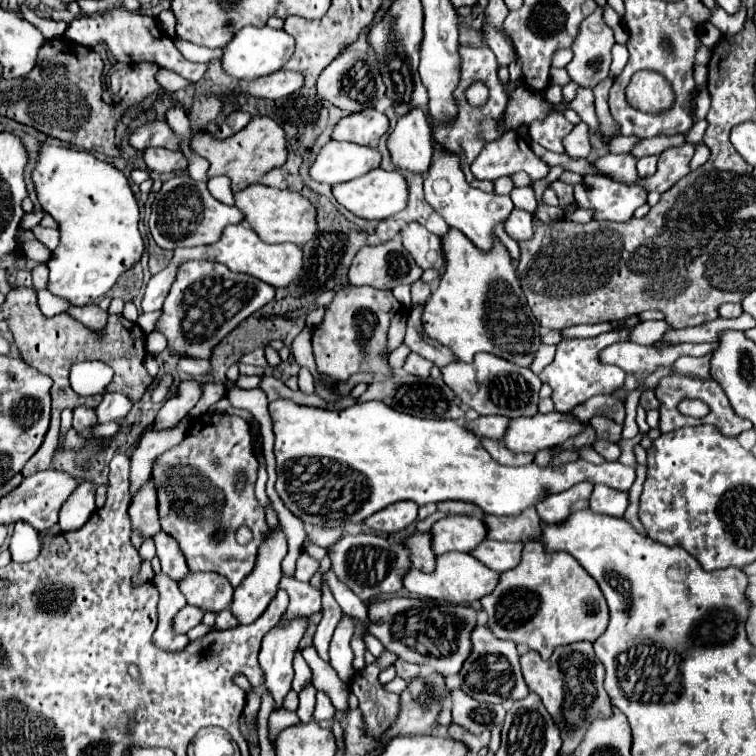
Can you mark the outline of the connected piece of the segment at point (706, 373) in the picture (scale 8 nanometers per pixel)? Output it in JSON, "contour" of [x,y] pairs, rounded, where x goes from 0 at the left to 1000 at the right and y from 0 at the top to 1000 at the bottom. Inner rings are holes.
{"contour":[[[940,468],[929,471],[929,474],[915,474],[915,471],[902,471],[892,479],[889,489],[902,497],[918,497],[923,503],[939,503],[939,476]]]}

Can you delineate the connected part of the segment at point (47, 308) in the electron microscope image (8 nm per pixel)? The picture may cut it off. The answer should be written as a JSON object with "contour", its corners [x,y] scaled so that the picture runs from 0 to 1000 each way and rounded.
{"contour":[[[48,384],[48,389],[50,389],[50,405],[53,405],[56,415],[63,418],[63,421],[66,418],[74,418],[79,413],[87,413],[90,405],[93,405],[87,397],[66,389],[63,384]]]}

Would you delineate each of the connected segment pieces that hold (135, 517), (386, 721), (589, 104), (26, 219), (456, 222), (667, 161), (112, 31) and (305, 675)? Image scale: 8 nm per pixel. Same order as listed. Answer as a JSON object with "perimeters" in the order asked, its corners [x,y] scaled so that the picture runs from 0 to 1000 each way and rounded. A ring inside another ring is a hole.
{"perimeters":[[[[196,632],[188,640],[188,646],[180,651],[172,669],[172,685],[175,685],[175,696],[188,701],[190,712],[209,706],[209,698],[212,698],[209,659],[206,659],[206,646],[201,632]]],[[[511,860],[495,878],[484,878],[481,886],[471,889],[463,905],[466,915],[474,923],[474,937],[484,958],[481,968],[495,979],[500,979],[526,950],[529,921],[508,913],[508,907],[500,902],[503,886],[521,876],[524,876],[524,868]]],[[[765,116],[762,130],[754,138],[749,138],[749,143],[757,143],[780,167],[780,175],[788,177],[796,188],[802,188],[802,193],[807,190],[807,183],[796,183],[796,172],[791,172],[791,156],[788,156],[788,146],[786,146],[786,124],[780,116]]],[[[45,278],[40,282],[34,282],[26,294],[26,300],[30,303],[42,303],[52,298],[58,284],[60,280],[57,278]]],[[[574,185],[574,209],[569,217],[569,225],[563,228],[561,235],[561,257],[563,257],[563,267],[579,278],[585,283],[585,288],[590,291],[593,299],[606,302],[608,307],[614,307],[632,328],[638,331],[648,331],[651,328],[651,317],[653,317],[653,296],[667,294],[675,280],[677,280],[677,265],[675,259],[659,259],[659,257],[640,257],[632,249],[624,249],[611,225],[608,225],[608,209],[601,201],[593,201],[587,196],[582,196]]],[[[905,190],[897,196],[886,196],[878,198],[870,206],[870,228],[860,235],[847,235],[841,238],[841,246],[849,246],[854,251],[868,251],[868,254],[881,254],[884,249],[889,249],[889,243],[897,241],[897,235],[902,235],[907,228],[913,228],[910,214],[918,206],[921,190]]],[[[151,11],[151,13],[138,15],[135,19],[114,21],[114,24],[98,24],[85,48],[95,56],[118,63],[123,63],[135,53],[146,61],[146,66],[148,66],[148,71],[153,74],[156,82],[161,82],[161,77],[172,77],[172,82],[204,82],[212,90],[222,90],[222,93],[254,106],[254,108],[262,108],[275,90],[272,82],[262,85],[262,82],[246,79],[238,71],[238,66],[230,61],[230,56],[212,42],[204,24],[198,24],[193,19],[172,16],[172,13],[164,13],[164,11]],[[201,37],[204,37],[204,45],[201,45]]],[[[398,861],[392,862],[389,868],[388,884],[392,886],[392,894],[386,899],[386,913],[397,915],[410,899],[413,899],[413,886],[407,884],[407,878],[402,876]]]]}

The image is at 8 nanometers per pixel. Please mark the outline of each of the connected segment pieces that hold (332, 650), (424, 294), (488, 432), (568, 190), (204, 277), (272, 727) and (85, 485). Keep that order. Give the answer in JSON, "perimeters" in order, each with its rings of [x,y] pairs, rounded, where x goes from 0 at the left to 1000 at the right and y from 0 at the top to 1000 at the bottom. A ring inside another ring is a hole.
{"perimeters":[[[[456,813],[447,824],[435,853],[437,878],[444,886],[447,896],[458,903],[463,903],[470,886],[466,876],[468,865],[463,854],[463,847],[468,837],[466,819]]],[[[558,370],[548,373],[548,376],[545,376],[545,405],[561,402],[561,399],[566,397],[569,386],[571,386],[571,384],[569,384],[569,378],[566,378],[566,376],[561,376]]],[[[635,550],[627,558],[614,561],[619,569],[624,569],[630,577],[643,577],[643,579],[664,579],[664,574],[669,571],[672,563],[672,553],[669,550]]],[[[735,238],[735,241],[730,241],[730,243],[728,243],[728,249],[735,254],[739,263],[739,274],[742,276],[746,276],[761,267],[758,246],[741,241],[741,238]]],[[[275,344],[246,347],[225,381],[217,399],[217,415],[209,426],[209,439],[220,442],[222,460],[235,468],[275,476],[280,460],[307,439],[320,423],[344,410],[362,394],[362,381],[325,362],[304,360],[296,349]]],[[[360,939],[354,947],[354,976],[365,976],[376,963],[394,958],[394,947],[392,942],[381,942],[381,939]]],[[[108,638],[79,675],[79,690],[77,693],[79,693],[82,704],[103,701],[106,696],[111,696],[124,675],[127,675],[124,643],[122,643],[122,638]]]]}

